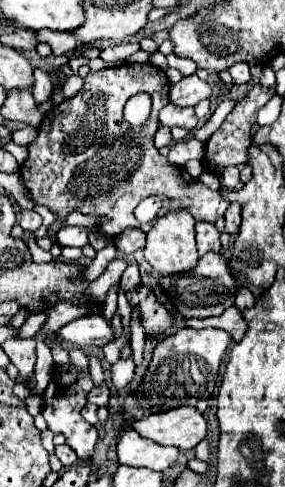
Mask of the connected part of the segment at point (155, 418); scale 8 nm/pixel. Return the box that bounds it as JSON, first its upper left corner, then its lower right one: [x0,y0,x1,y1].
[131,406,207,448]

